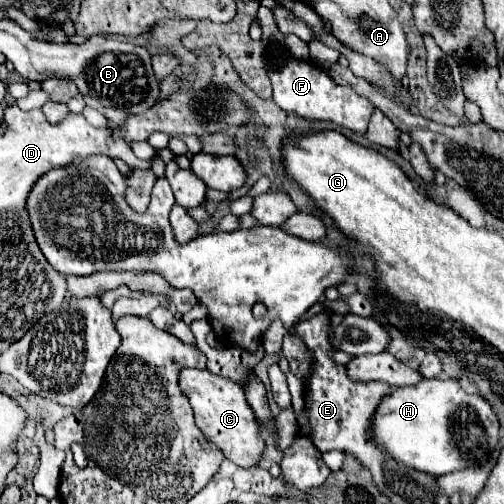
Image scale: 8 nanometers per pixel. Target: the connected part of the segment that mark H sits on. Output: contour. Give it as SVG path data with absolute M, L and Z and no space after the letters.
M423 379L411 387L397 387L391 395L387 395L371 421L371 439L379 449L389 453L393 459L405 463L407 467L415 467L419 471L427 471L431 475L447 475L459 469L469 467L491 467L493 455L497 451L499 441L499 419L491 409L489 401L481 395L471 395L463 391L463 387L453 379Z

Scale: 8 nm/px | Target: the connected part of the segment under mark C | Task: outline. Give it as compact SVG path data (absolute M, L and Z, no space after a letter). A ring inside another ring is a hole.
M183 369L179 385L189 397L189 403L195 411L195 423L203 435L207 435L207 439L215 443L235 465L243 469L257 467L265 451L265 441L261 439L261 423L255 419L255 413L243 395L243 387L233 379L211 375L211 371L199 369Z

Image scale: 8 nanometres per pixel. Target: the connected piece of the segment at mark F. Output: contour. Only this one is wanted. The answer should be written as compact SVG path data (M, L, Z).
M287 61L279 63L273 71L269 71L269 79L273 83L273 101L289 113L297 113L299 117L313 119L313 121L331 121L341 127L347 127L355 133L365 133L373 103L357 95L351 87L337 85L323 69L319 69L311 61Z

